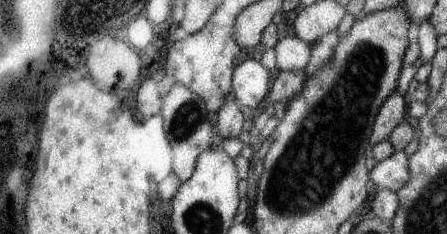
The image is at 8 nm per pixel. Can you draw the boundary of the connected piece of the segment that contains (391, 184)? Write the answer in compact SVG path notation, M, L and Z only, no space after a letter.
M395 150L386 159L379 161L367 175L370 186L376 189L386 188L397 192L406 182L409 175L408 156L404 150Z

